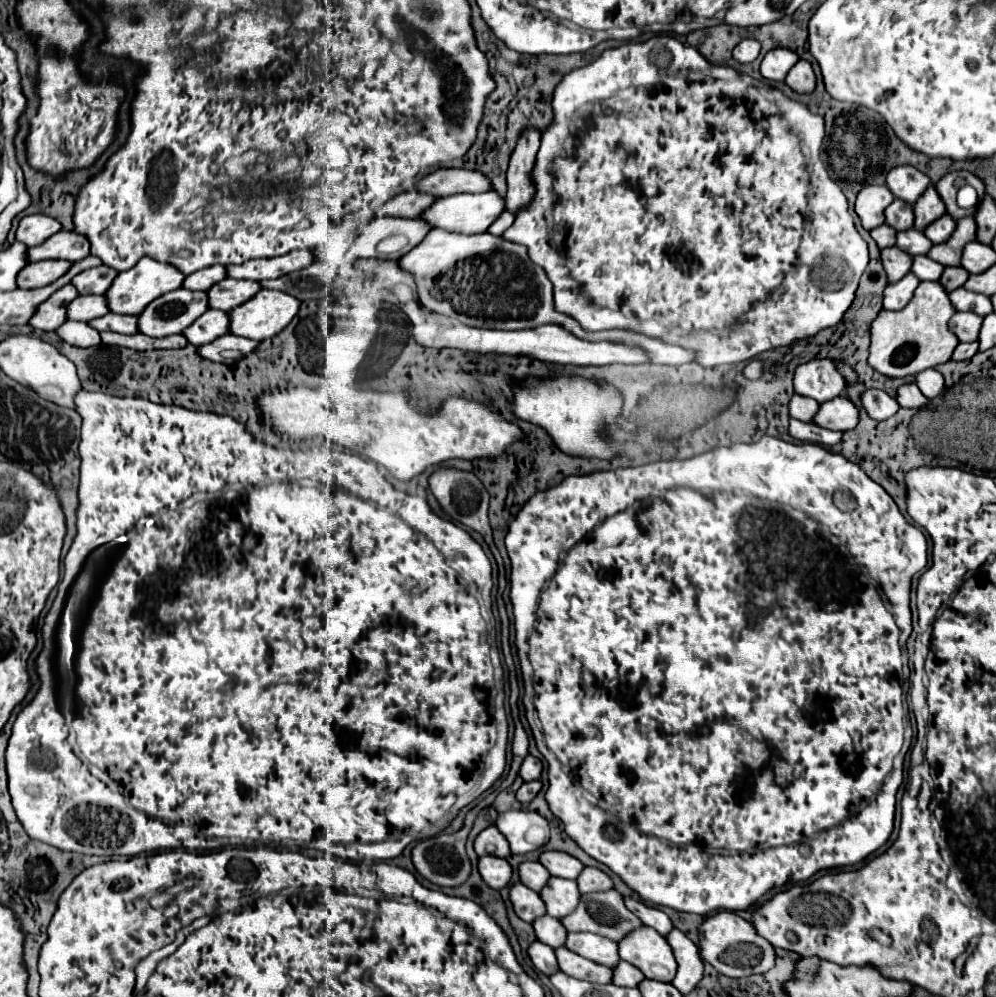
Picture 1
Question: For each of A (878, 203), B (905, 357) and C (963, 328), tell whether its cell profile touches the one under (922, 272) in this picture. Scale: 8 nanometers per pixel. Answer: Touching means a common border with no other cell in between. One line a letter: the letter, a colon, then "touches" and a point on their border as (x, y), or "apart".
A: apart
B: touches (929, 280)
C: apart

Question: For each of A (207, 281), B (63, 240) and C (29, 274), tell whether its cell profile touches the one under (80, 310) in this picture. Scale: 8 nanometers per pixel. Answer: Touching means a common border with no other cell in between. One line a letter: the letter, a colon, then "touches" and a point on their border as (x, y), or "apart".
A: apart
B: apart
C: apart

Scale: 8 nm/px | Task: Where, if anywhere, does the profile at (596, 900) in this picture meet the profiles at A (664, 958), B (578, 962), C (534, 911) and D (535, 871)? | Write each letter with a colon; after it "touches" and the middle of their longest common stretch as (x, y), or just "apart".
A: touches (629, 933)
B: apart
C: apart
D: apart

